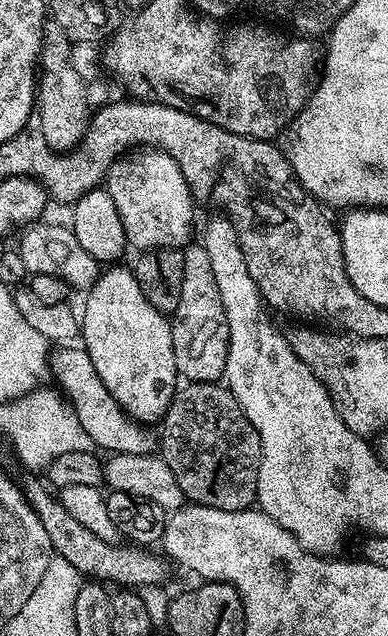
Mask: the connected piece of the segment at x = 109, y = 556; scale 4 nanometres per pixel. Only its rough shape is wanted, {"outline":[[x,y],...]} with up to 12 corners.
{"outline":[[47,487],[31,493],[53,553],[81,576],[133,590],[167,578],[167,559],[103,541]]}

